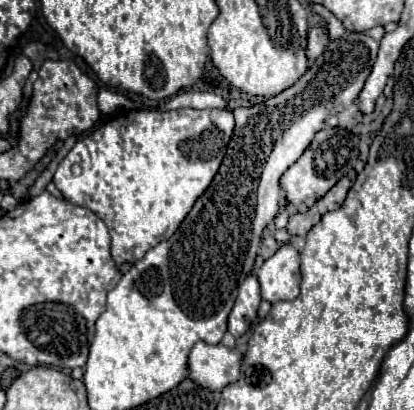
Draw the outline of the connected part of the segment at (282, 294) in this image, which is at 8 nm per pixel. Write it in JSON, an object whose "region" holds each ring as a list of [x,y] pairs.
{"region":[[[290,243],[282,245],[264,265],[258,269],[258,281],[262,285],[262,297],[270,303],[292,301],[300,295],[300,253]]]}

